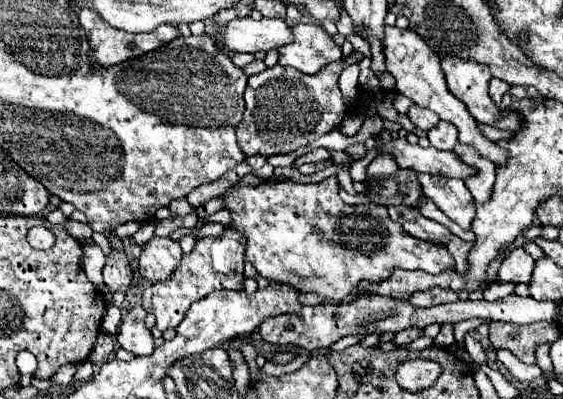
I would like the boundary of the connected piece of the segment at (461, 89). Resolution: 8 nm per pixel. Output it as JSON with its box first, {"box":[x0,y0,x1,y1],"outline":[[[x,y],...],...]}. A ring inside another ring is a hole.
{"box":[442,57,524,131],"outline":[[[442,57],[442,71],[446,75],[446,83],[448,89],[452,91],[452,95],[456,95],[472,113],[472,117],[482,123],[482,125],[492,125],[498,129],[510,129],[510,131],[518,131],[524,125],[524,119],[520,117],[520,113],[516,111],[508,111],[506,115],[502,115],[502,109],[490,99],[488,95],[488,85],[490,85],[490,69],[486,69],[484,65],[476,63],[476,61],[464,61],[458,57]]]}

